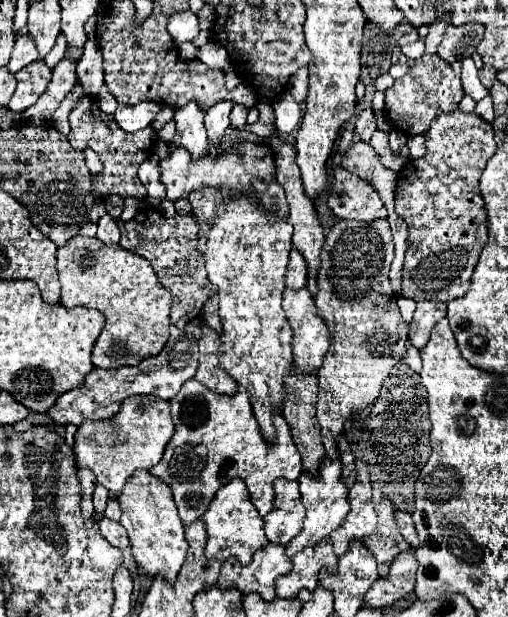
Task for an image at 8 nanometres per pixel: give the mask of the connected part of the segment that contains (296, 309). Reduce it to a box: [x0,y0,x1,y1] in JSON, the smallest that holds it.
[282,289,330,375]

